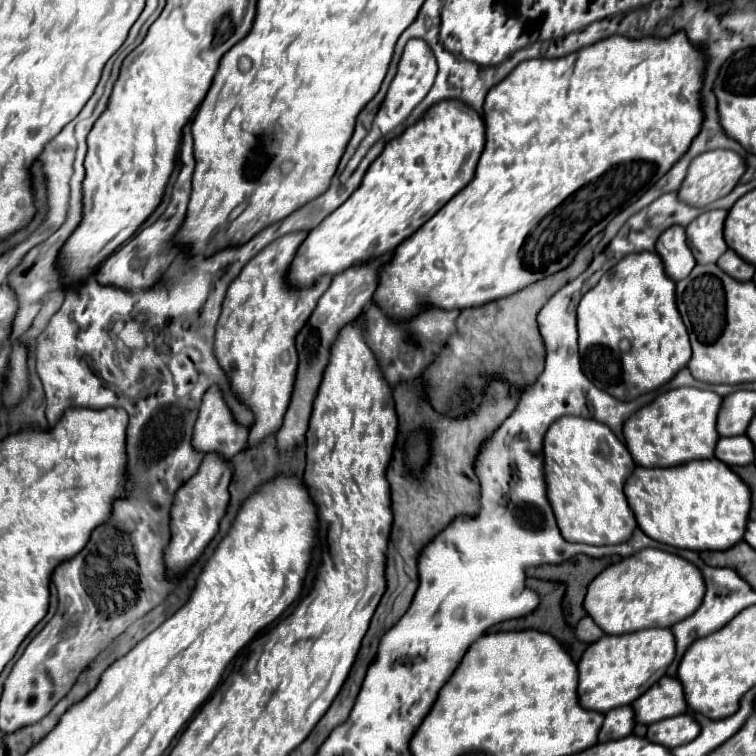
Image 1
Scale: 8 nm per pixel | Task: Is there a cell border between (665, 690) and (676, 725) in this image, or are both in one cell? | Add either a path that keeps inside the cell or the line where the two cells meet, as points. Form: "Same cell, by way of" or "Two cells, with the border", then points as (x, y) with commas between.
Two cells, with the border (648, 727), (651, 724), (654, 724), (655, 722), (659, 722), (659, 720), (670, 718), (671, 716), (678, 716), (679, 714), (688, 713)

